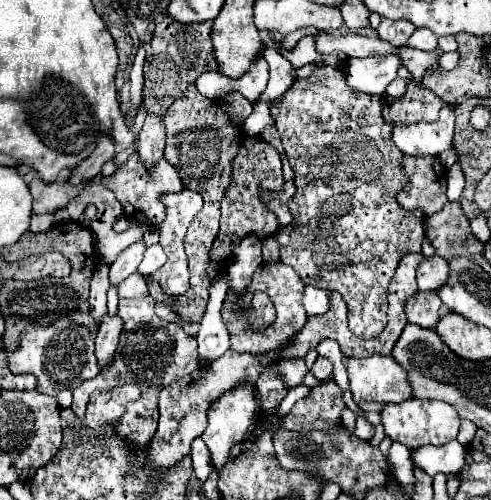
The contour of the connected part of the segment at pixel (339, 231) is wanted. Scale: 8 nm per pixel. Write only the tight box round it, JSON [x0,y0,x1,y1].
[267,66,425,338]

